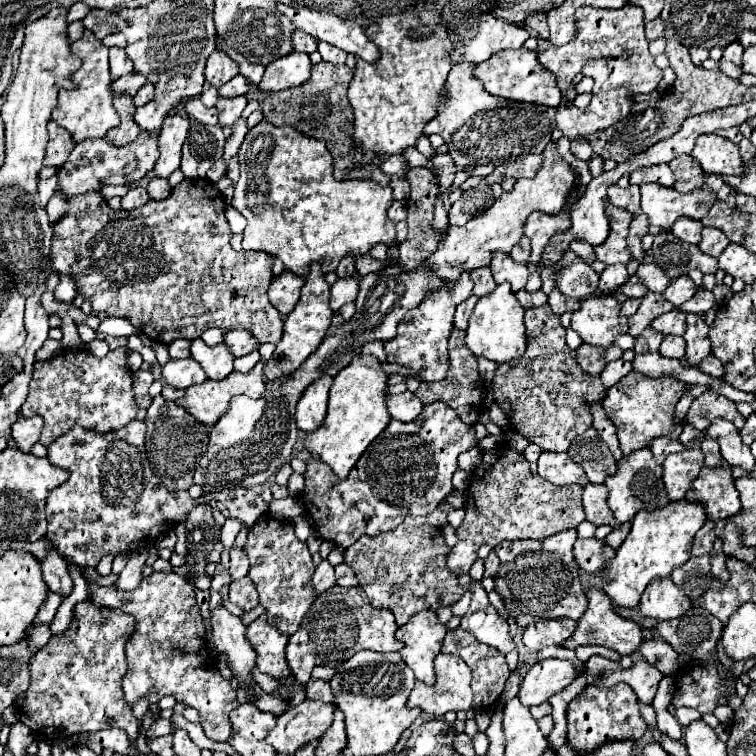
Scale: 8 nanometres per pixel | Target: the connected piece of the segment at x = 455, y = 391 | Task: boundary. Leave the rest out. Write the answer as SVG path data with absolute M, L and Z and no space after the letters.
M453 328L451 336L449 336L449 372L441 382L431 382L431 384L423 384L417 388L415 396L423 402L435 402L441 400L447 406L451 406L455 410L455 414L467 424L467 426L475 426L475 422L479 420L481 412L483 412L483 380L477 372L477 362L475 356L469 352L469 348L465 346L465 330Z

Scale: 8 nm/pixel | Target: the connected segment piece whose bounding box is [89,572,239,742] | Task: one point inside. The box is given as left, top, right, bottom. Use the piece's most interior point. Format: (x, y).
(165, 657)

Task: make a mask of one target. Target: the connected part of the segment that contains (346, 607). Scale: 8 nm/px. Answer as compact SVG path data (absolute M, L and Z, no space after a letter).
M333 586L319 594L303 618L299 630L289 636L287 662L299 684L307 684L313 666L339 666L359 650L373 652L399 652L401 644L395 640L397 622L389 610L377 610L367 600L361 586L343 588Z

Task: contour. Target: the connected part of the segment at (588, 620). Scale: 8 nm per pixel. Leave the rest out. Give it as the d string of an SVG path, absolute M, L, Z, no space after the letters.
M591 588L587 598L589 598L589 608L583 614L583 618L579 620L575 634L563 646L565 648L577 648L583 644L601 644L601 646L607 646L607 648L619 652L621 656L631 656L639 648L639 644L643 642L643 634L641 634L641 628L637 626L637 622L625 620L619 614L615 614L611 610L613 606L611 606L609 596L597 588Z

